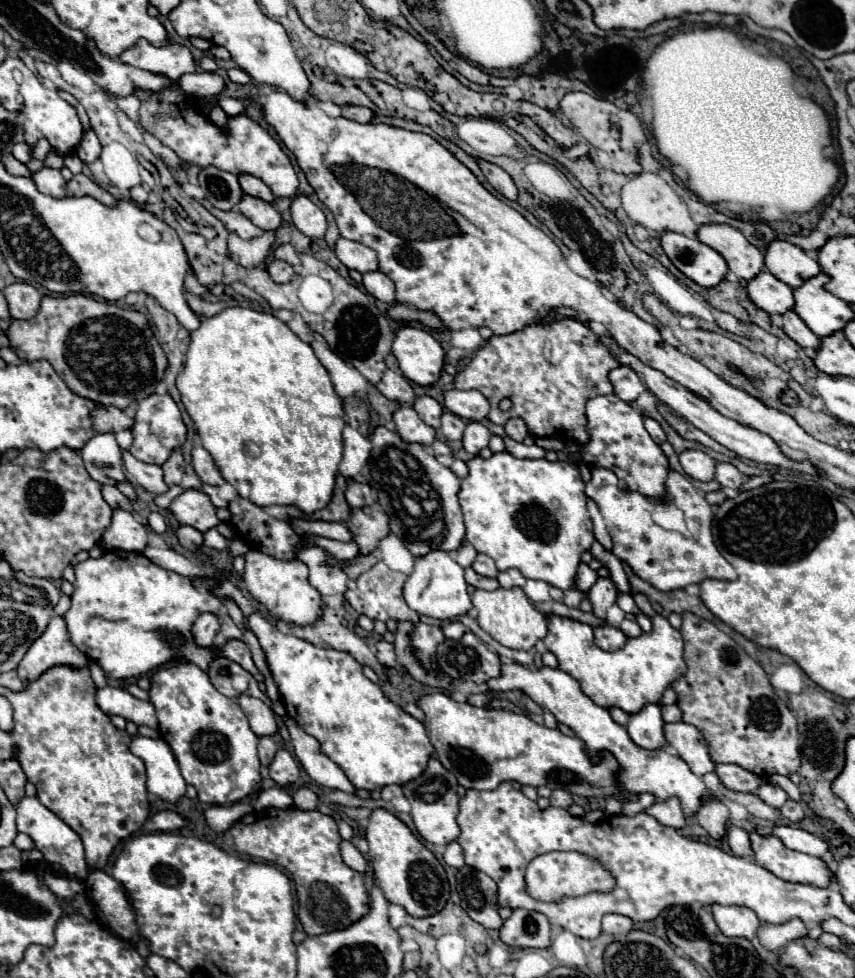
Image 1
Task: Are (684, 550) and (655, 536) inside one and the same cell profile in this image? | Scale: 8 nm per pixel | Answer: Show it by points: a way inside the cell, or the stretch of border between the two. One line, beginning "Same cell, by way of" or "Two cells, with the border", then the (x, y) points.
Same cell, by way of (670, 542)

